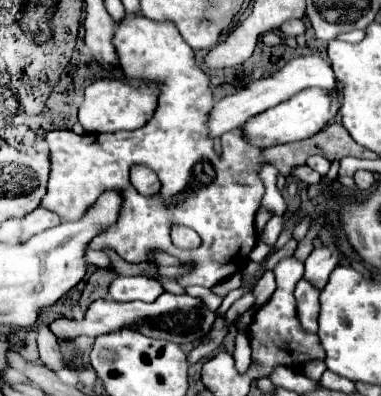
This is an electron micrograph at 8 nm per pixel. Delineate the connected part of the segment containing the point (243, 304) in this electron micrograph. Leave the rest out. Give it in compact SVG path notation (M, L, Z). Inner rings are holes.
M251 290L251 292L247 292L245 296L241 296L241 298L227 310L225 318L227 318L227 320L233 320L235 316L241 316L241 312L249 310L253 304L255 304L255 294L253 294L253 290Z

